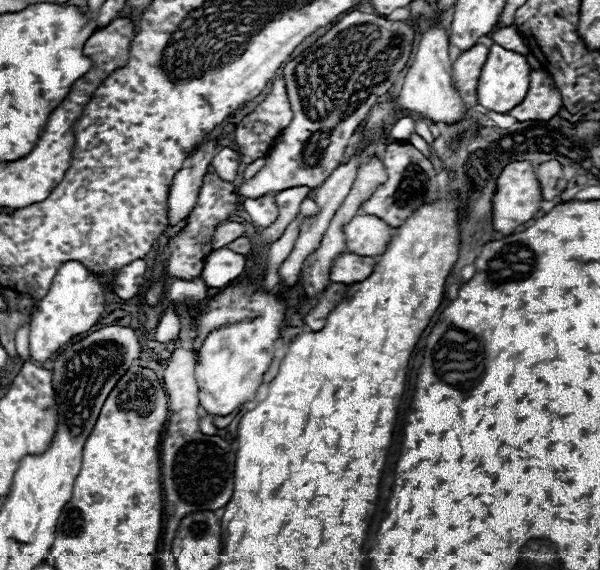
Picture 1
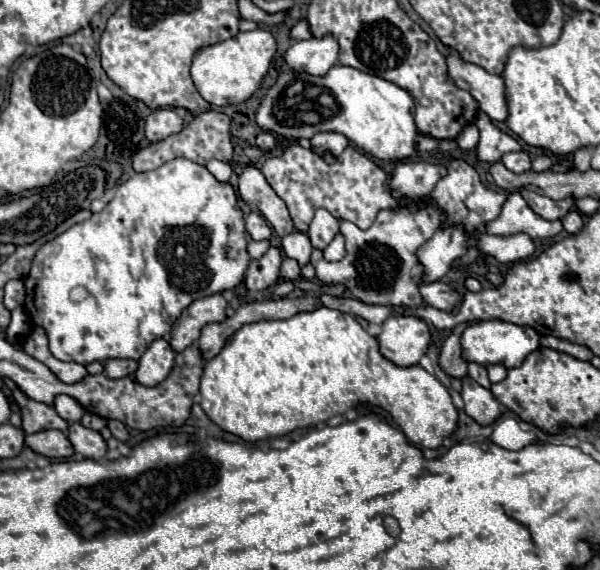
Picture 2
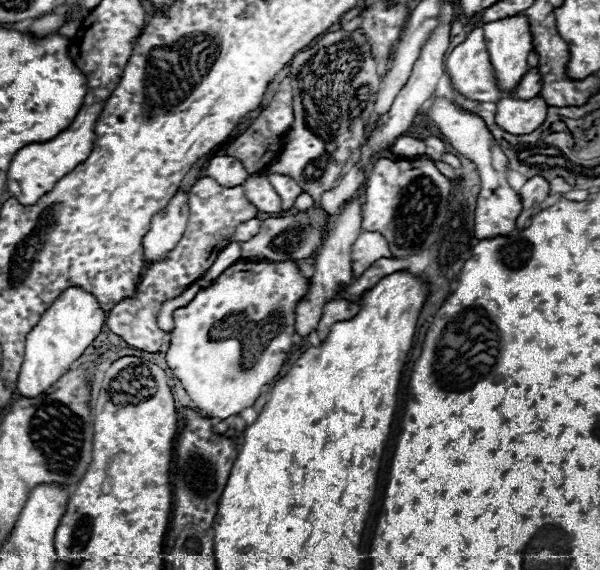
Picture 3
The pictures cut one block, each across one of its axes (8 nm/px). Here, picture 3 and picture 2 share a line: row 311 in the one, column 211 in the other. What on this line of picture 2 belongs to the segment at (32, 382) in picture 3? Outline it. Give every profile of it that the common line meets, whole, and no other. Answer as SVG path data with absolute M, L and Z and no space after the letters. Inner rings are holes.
M258 28L252 32L238 32L238 36L218 42L210 48L202 48L192 64L192 80L212 106L230 106L248 100L262 84L262 78L268 74L278 46L270 32Z

